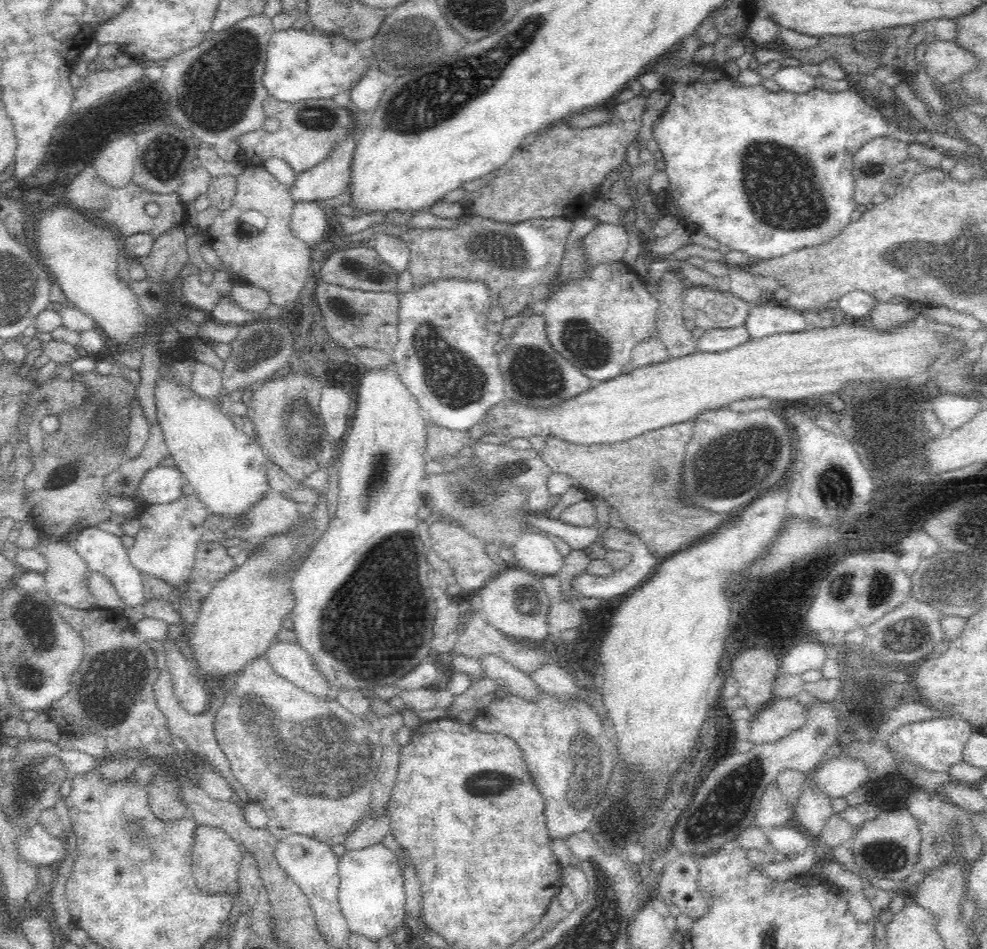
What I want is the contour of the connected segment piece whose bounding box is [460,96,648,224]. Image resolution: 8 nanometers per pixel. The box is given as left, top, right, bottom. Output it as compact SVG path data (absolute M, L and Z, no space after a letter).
M646 96L632 98L630 102L618 102L608 110L610 122L596 128L570 128L564 120L548 126L538 134L534 144L524 150L516 150L514 156L496 170L496 178L476 190L466 192L460 200L464 214L484 216L498 222L524 224L534 220L576 220L578 212L598 198L604 178L614 172L626 160L628 144L640 132L642 114L646 112Z

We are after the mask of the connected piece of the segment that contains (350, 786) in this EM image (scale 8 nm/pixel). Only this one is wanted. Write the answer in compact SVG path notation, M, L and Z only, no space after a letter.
M264 656L242 670L236 676L236 684L224 692L224 702L214 712L214 730L236 778L236 786L246 790L250 804L258 804L268 814L268 832L278 842L292 834L302 834L326 844L336 836L348 836L368 816L372 784L382 754L378 728L352 718L338 700L322 700L284 680Z

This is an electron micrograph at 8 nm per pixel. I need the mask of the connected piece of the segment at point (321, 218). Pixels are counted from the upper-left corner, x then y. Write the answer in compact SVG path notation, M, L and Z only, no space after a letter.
M296 202L290 216L290 230L304 244L316 244L322 240L326 230L326 212L318 202Z

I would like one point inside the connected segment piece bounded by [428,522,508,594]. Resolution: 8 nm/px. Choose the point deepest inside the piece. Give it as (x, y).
(472, 568)

